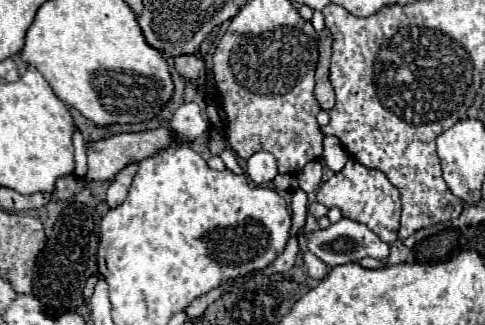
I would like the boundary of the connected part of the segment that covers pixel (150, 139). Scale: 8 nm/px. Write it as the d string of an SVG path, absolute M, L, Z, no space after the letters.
M158 127L158 129L152 129L152 131L142 131L142 133L118 133L118 135L106 137L106 139L90 141L90 143L86 143L86 153L88 153L86 179L90 179L90 181L112 181L114 175L122 167L126 167L128 163L152 157L152 155L164 151L166 147L170 147L172 143L174 143L172 133L166 127Z

